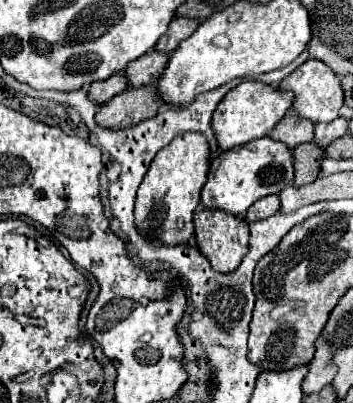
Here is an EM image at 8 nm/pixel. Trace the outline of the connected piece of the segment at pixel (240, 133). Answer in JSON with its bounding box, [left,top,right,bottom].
[212,81,292,151]

